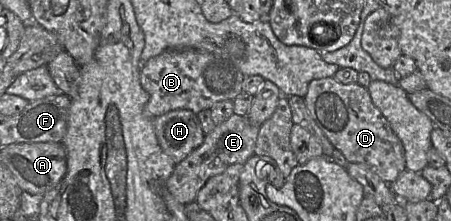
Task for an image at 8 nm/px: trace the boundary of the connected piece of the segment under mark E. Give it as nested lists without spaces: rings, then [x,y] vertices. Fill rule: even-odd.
[[[234,113],[227,120],[216,125],[212,132],[205,135],[200,146],[175,165],[171,176],[167,180],[169,192],[183,205],[195,202],[199,190],[210,177],[221,174],[230,165],[245,164],[254,155],[259,128],[252,125],[247,116]]]

